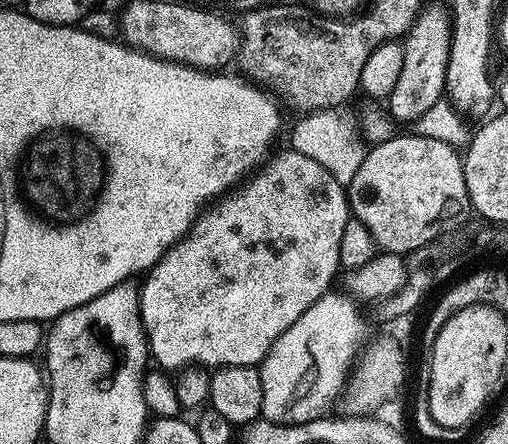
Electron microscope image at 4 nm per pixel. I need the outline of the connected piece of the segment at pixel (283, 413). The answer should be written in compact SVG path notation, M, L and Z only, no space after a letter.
M346 295L322 296L273 346L258 365L263 391L262 419L274 424L309 422L324 415L335 395L340 395L349 367L357 354L359 312L356 301Z

